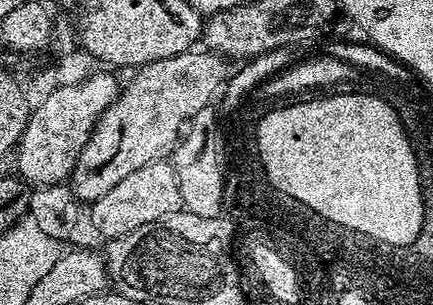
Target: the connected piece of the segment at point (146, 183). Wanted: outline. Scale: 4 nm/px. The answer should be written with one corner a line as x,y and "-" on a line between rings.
158,159
149,165
141,165
141,169
133,169
133,173
129,173
129,177
125,177
119,184
113,185
113,189
109,189
105,197
90,204
89,211
96,233
108,240
125,237
133,233
133,229
141,229
141,225
161,221
177,213
182,207
175,164
167,159

